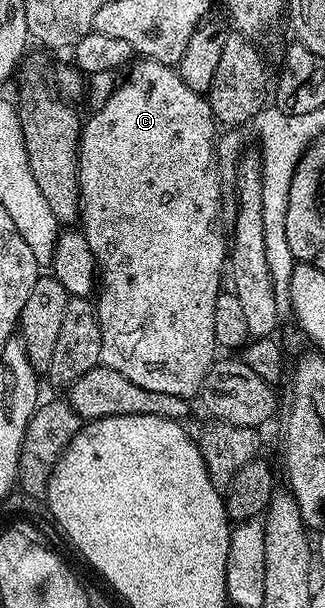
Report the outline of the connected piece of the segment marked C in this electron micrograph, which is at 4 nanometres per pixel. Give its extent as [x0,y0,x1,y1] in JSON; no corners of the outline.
[76,58,226,399]

